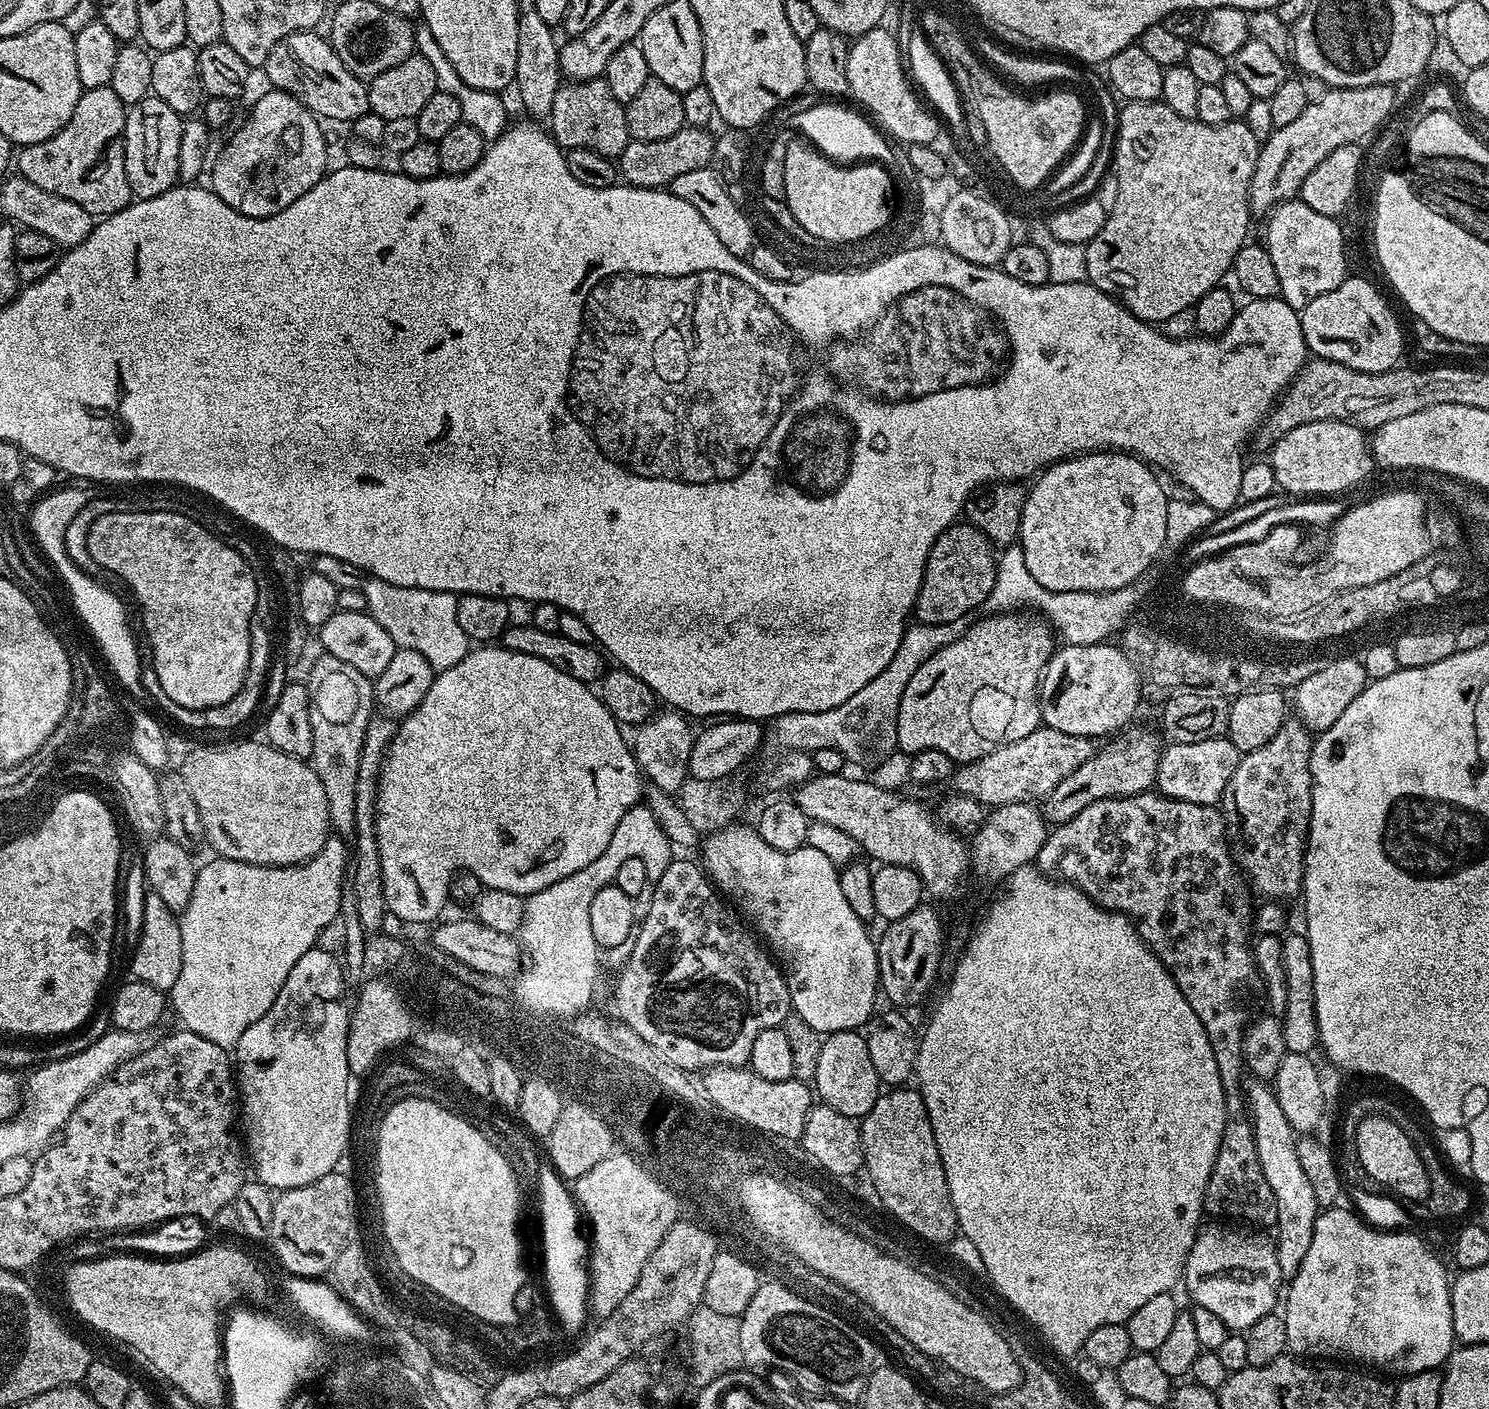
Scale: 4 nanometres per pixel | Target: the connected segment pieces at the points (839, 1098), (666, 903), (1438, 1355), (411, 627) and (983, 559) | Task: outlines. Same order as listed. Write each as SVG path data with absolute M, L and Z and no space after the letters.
M859 1031L830 1032L824 1036L822 1054L818 1054L814 1092L823 1104L855 1122L870 1114L874 1102L882 1094L882 1081L874 1070L874 1062L870 1062L870 1050L866 1050L866 1042Z
M679 858L669 860L666 870L662 870L662 874L651 885L650 895L647 900L648 913L645 916L643 913L642 919L639 921L638 931L630 944L632 953L629 954L628 961L625 962L624 969L621 970L620 977L616 980L615 1015L624 1021L626 1026L630 1026L635 1034L644 1038L654 1050L660 1052L673 1067L681 1069L685 1073L690 1074L695 1068L707 1070L709 1068L745 1067L750 1058L750 1046L754 1046L754 1038L758 1038L758 1034L762 1034L762 1030L781 1027L786 1017L792 1012L792 999L788 993L785 973L761 946L757 937L735 915L732 917L727 912L721 893L717 891L712 881L708 879L703 867L697 861L695 864L692 860L679 860Z
M1344 1206L1325 1208L1317 1215L1314 1222L1314 1238L1310 1238L1310 1250L1306 1250L1306 1258L1302 1258L1302 1266L1290 1277L1292 1284L1288 1288L1288 1297L1283 1297L1282 1315L1286 1322L1287 1351L1297 1358L1316 1358L1325 1356L1328 1362L1348 1362L1357 1360L1360 1364L1369 1364L1372 1368L1381 1368L1384 1372L1397 1372L1397 1377L1413 1376L1415 1372L1425 1372L1431 1368L1439 1369L1454 1351L1454 1328L1452 1311L1450 1310L1450 1275L1444 1269L1441 1258L1435 1251L1421 1250L1416 1252L1412 1245L1411 1231L1381 1231L1364 1222L1355 1211L1347 1212Z
M367 577L360 589L366 598L368 614L390 634L396 646L418 650L430 662L433 671L449 669L470 650L468 635L458 621L458 598L455 593L396 586L376 577Z
M957 522L950 525L936 539L928 555L922 586L916 599L915 619L922 624L945 624L980 606L994 586L998 556L992 551L992 541L973 524Z

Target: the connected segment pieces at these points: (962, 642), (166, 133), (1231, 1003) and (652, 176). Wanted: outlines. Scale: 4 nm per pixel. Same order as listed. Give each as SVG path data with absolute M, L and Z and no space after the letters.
M1017 610L985 616L983 620L970 626L970 630L966 630L966 634L962 634L962 638L950 642L950 646L938 650L929 660L922 662L922 666L918 666L918 670L910 678L910 682L906 682L906 690L902 694L900 705L898 706L894 737L896 739L896 748L899 751L902 750L905 754L911 754L922 750L942 750L942 754L946 754L957 765L969 764L994 750L998 750L998 746L1006 746L1010 742L1018 742L1018 738L1026 738L1026 734L1034 734L1034 730L1041 727L1040 678L1044 675L1044 668L1047 666L1048 660L1052 657L1054 651L1054 643L1052 644L1054 632L1039 615L1024 615L1028 614Z
M151 94L142 102L133 104L127 109L124 117L124 165L126 166L126 178L132 187L133 197L149 200L162 195L177 183L178 142L182 138L183 125L184 120L181 113L170 110L170 106L166 106L166 102L162 102Z
M1155 790L1139 792L1133 796L1123 796L1122 798L1106 798L1098 802L1090 802L1090 806L1086 806L1086 810L1082 810L1074 818L1055 825L1047 833L1045 841L1042 842L1042 848L1036 856L1034 864L1045 876L1055 878L1060 882L1073 884L1075 888L1085 892L1099 908L1106 908L1110 912L1120 912L1133 921L1137 932L1144 939L1144 945L1168 968L1168 973L1174 978L1178 990L1182 990L1186 1002L1190 1002L1190 1010L1194 1010L1194 1014L1198 1014L1198 1018L1210 1038L1210 1046L1214 1050L1214 1062L1218 1062L1218 1074L1222 1078L1222 1086L1226 1094L1226 1110L1228 1111L1228 1124L1222 1130L1222 1142L1218 1146L1218 1158L1214 1158L1214 1170L1210 1174L1210 1182L1206 1186L1204 1211L1209 1217L1212 1215L1212 1218L1219 1218L1224 1222L1239 1222L1244 1226L1255 1226L1260 1230L1268 1230L1275 1225L1278 1218L1278 1202L1274 1202L1274 1190L1270 1190L1270 1182L1266 1182L1266 1174L1262 1174L1262 1166L1258 1162L1258 1146L1254 1146L1252 1122L1242 1095L1242 1081L1246 1076L1244 1050L1242 1048L1244 1031L1248 1029L1250 1023L1248 1011L1251 1010L1252 1003L1256 1000L1256 992L1258 996L1262 988L1260 971L1257 970L1252 957L1252 944L1250 943L1254 936L1254 903L1252 904L1251 898L1248 897L1248 892L1250 893L1249 885L1246 883L1245 877L1238 871L1238 865L1230 851L1230 840L1228 848L1228 840L1224 837L1224 820L1226 821L1225 813L1219 807L1211 804L1182 802L1169 796L1162 796Z
M685 127L670 138L658 142L638 142L629 139L626 150L618 158L618 172L625 185L633 188L667 189L681 174L702 170L713 163L712 155L717 137L708 128Z

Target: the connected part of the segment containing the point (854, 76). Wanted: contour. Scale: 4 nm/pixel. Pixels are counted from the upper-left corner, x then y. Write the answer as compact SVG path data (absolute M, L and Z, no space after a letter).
M880 27L871 28L866 34L857 36L851 41L846 62L848 92L862 107L872 111L871 119L893 141L901 140L901 145L904 146L909 144L935 145L936 139L940 136L940 128L942 129L941 121L929 111L925 101L918 95L906 71L902 44L898 41L900 40L895 35L887 33Z

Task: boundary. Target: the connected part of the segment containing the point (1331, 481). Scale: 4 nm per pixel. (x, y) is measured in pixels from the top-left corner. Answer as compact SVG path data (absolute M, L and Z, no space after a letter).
M1323 420L1298 426L1271 445L1270 452L1277 485L1296 498L1335 497L1335 492L1344 492L1366 479L1368 471L1374 468L1365 429L1344 420Z

